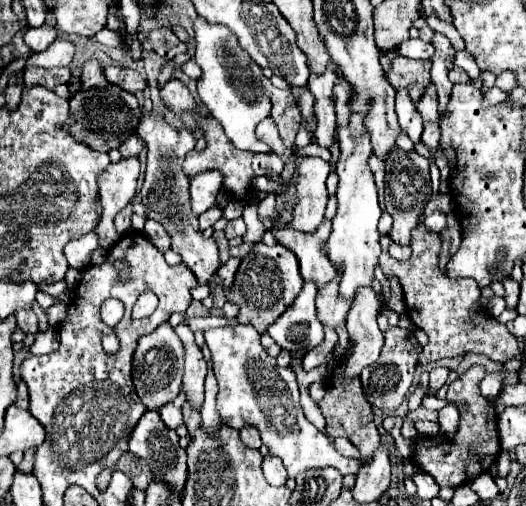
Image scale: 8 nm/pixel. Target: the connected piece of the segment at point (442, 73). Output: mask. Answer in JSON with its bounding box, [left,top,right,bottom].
[432,33,454,113]

